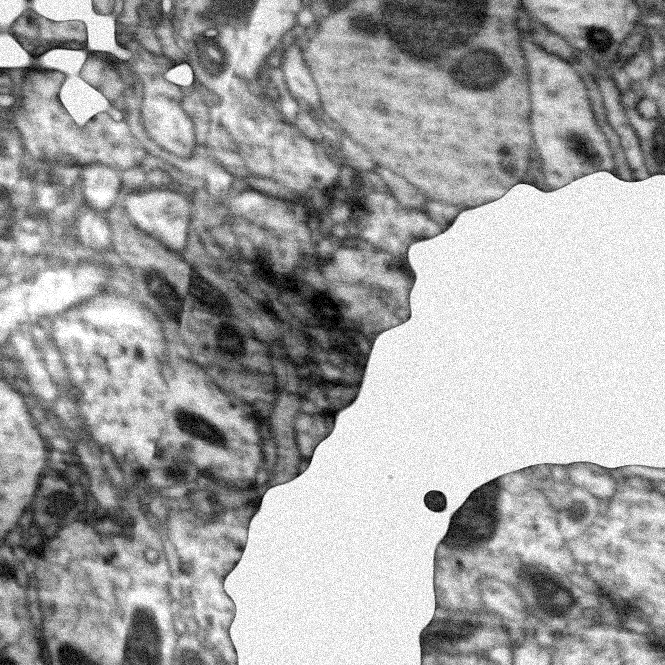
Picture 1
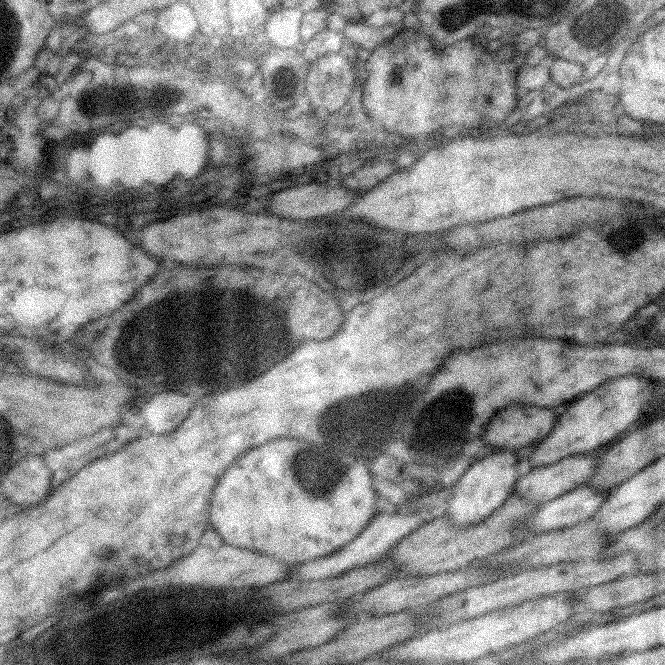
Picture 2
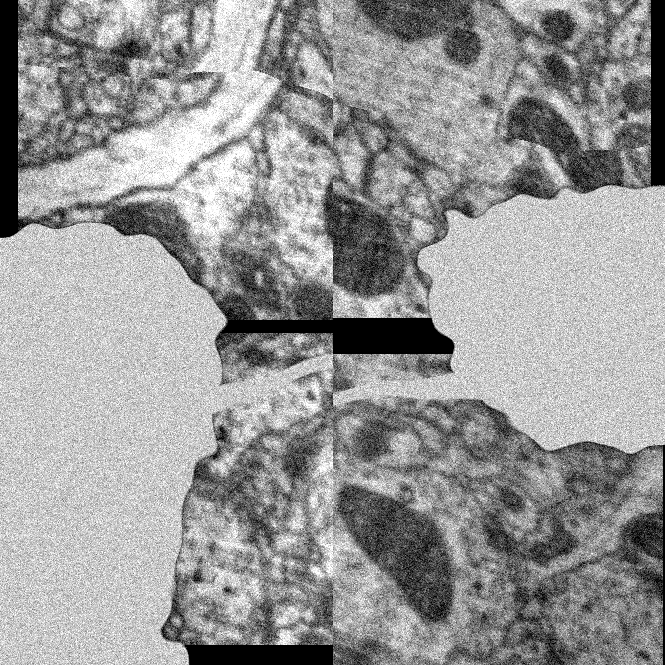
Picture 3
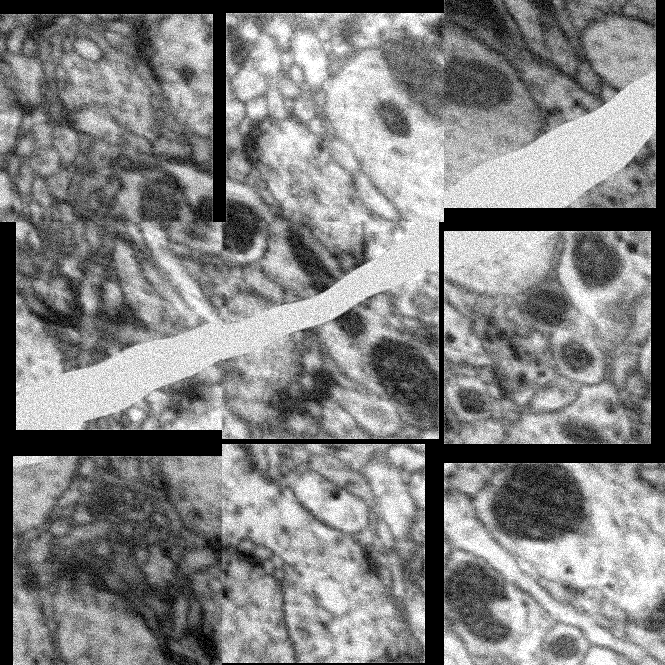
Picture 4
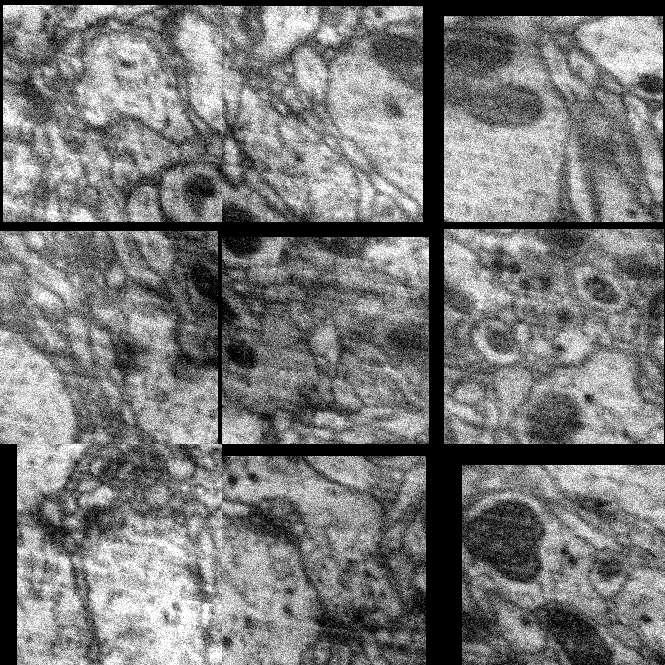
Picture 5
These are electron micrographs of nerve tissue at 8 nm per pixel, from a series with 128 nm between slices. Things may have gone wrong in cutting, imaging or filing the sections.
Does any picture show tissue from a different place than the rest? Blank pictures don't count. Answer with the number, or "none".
2

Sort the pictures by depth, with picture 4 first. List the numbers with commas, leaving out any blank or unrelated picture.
4, 5, 1, 3

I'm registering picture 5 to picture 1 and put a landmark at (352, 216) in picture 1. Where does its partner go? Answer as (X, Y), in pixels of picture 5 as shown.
(373, 249)

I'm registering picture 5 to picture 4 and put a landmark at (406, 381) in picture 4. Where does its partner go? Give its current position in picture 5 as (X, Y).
(409, 348)

